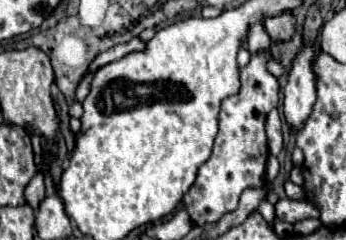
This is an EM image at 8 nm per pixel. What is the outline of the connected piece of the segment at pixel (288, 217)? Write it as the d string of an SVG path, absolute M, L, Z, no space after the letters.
M283 199L275 205L275 215L283 221L297 223L303 219L319 219L321 211L317 211L315 203L309 201L295 201L295 199Z

